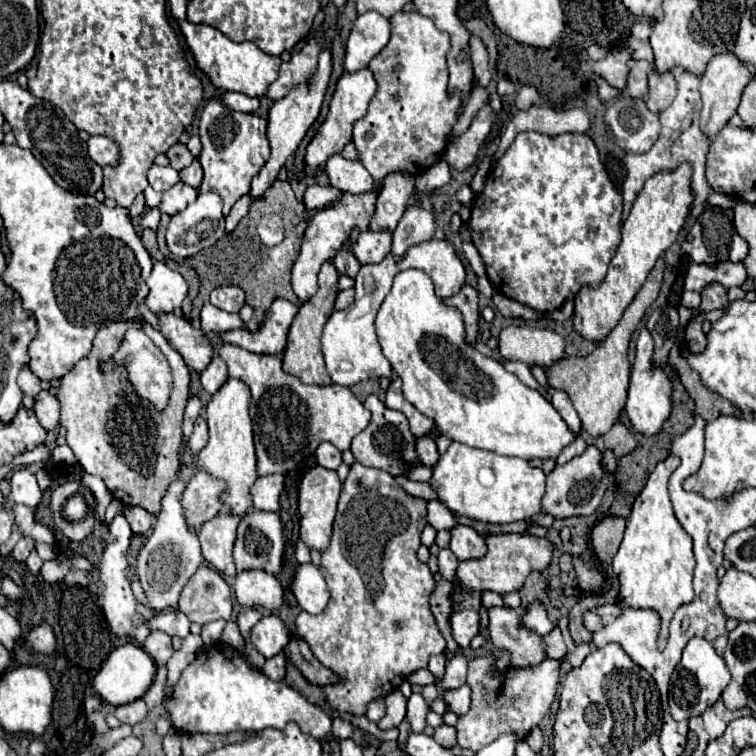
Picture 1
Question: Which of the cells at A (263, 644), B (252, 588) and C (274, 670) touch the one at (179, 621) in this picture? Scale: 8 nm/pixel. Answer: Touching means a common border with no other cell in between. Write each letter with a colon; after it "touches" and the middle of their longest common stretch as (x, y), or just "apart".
A: apart
B: apart
C: apart

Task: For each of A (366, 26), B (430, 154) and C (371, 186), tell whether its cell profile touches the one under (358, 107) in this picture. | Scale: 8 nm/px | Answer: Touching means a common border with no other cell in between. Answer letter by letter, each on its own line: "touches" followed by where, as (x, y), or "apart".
A: touches (356, 71)
B: touches (368, 103)
C: touches (329, 158)

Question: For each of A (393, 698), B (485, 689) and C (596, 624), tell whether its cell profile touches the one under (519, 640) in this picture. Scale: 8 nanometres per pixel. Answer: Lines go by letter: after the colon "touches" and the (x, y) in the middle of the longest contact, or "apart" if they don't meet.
A: apart
B: touches (528, 668)
C: apart

